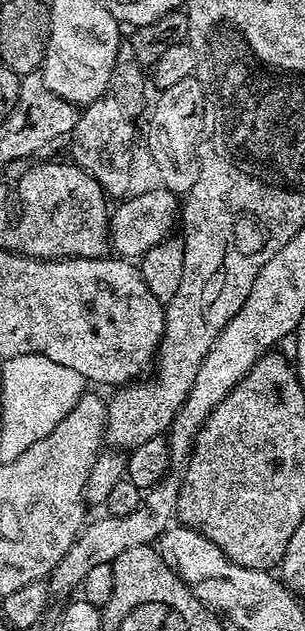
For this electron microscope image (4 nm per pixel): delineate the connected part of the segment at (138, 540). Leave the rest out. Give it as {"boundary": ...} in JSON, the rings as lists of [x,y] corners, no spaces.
{"boundary":[[[176,475],[164,476],[155,487],[144,493],[140,507],[127,516],[102,515],[102,520],[86,523],[77,541],[59,558],[59,566],[49,577],[47,583],[49,591],[54,597],[61,596],[64,592],[80,589],[81,581],[85,579],[87,570],[100,564],[112,564],[123,550],[131,550],[131,546],[143,546],[160,541],[163,530],[174,527],[177,520],[177,495],[181,489],[181,480]]]}

